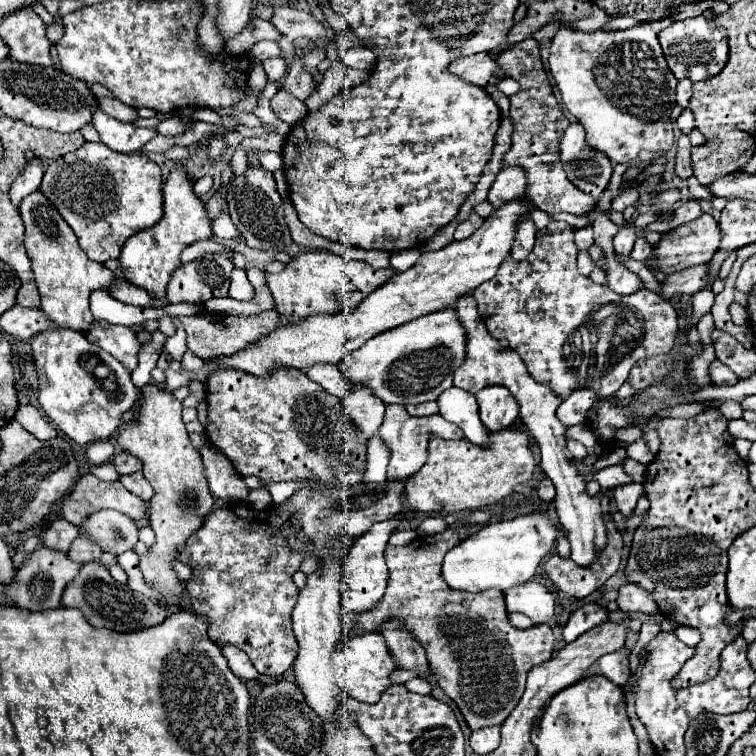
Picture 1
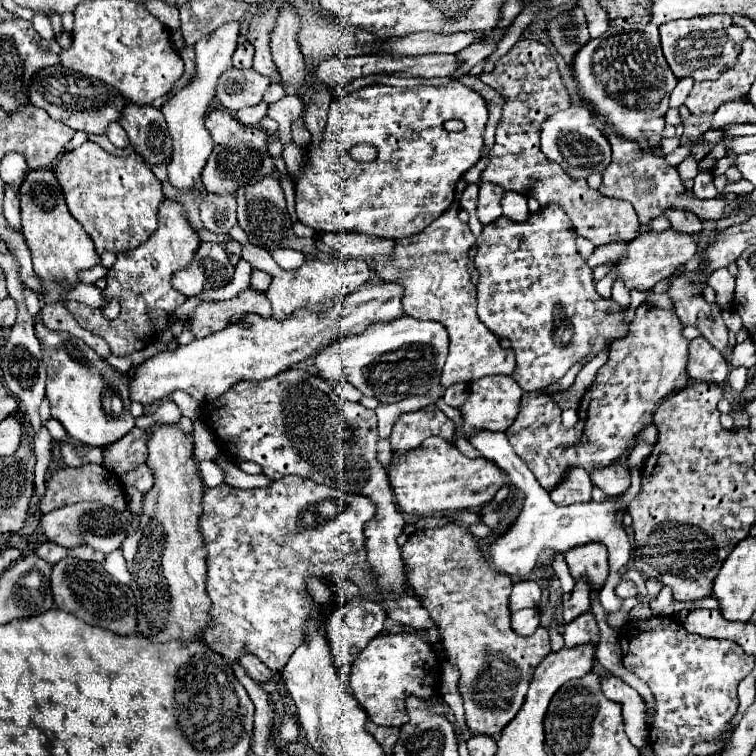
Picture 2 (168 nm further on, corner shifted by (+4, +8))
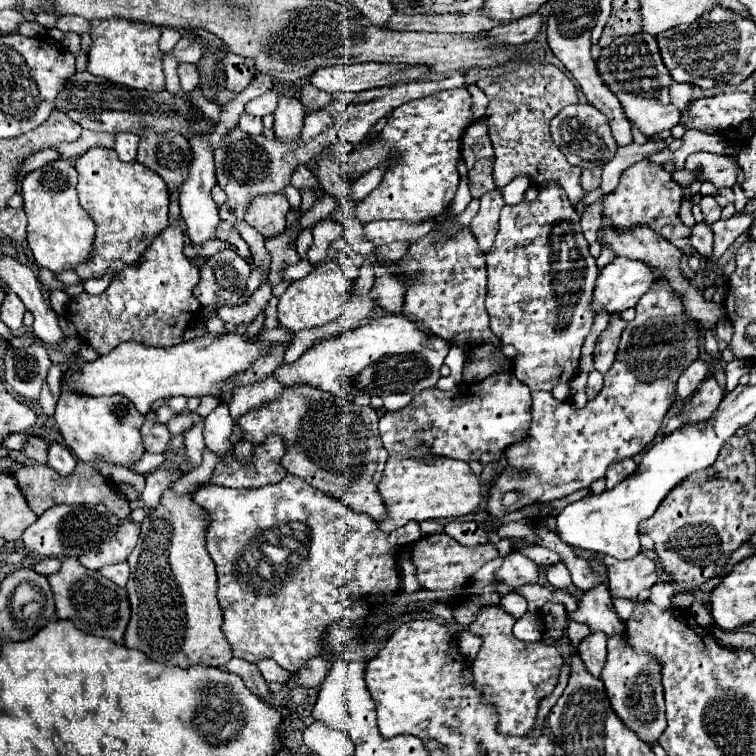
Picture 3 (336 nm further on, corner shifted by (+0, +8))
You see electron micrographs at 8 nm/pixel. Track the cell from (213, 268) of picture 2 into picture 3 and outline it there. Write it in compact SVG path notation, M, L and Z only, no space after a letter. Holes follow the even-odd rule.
M224 249L214 257L208 257L200 273L200 283L196 285L194 295L202 305L244 303L242 293L246 289L246 281L252 273L252 267L240 255L230 249Z

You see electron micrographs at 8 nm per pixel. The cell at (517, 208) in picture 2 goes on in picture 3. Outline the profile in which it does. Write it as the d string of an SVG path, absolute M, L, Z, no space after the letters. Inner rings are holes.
M516 177L512 179L504 189L502 189L502 197L506 201L506 205L518 205L520 201L524 201L524 193L530 187L528 177Z

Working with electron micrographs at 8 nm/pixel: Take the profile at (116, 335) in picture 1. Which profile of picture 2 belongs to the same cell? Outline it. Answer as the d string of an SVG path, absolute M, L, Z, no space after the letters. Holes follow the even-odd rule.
M166 199L158 209L156 233L152 233L150 239L146 243L142 243L140 247L126 251L126 253L120 253L114 267L106 275L108 285L102 291L104 301L108 303L112 299L118 299L120 301L120 315L116 319L106 319L102 315L102 309L92 309L92 307L80 305L76 301L68 301L64 305L86 331L102 337L108 343L112 355L124 357L124 355L130 355L134 351L140 351L150 341L156 339L156 327L150 319L150 309L146 303L158 303L158 311L164 311L170 317L174 317L174 311L188 297L178 293L172 287L172 277L176 271L186 269L190 265L198 245L200 245L200 239L198 239L196 231L190 227L188 219L184 217L182 205Z

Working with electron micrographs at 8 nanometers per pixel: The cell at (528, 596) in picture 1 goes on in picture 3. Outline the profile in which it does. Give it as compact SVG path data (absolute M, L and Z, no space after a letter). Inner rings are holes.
M510 593L510 595L502 597L500 607L502 607L504 611L508 611L512 617L518 619L518 617L522 617L522 615L526 613L526 609L528 609L528 601L526 601L522 595L518 595L518 593Z

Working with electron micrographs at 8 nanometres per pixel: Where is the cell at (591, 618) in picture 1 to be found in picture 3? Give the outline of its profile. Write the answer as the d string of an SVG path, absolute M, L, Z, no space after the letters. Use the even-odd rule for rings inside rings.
M590 633L578 645L578 653L586 663L588 673L594 677L600 677L600 671L606 663L606 641L608 637L604 637L604 633Z

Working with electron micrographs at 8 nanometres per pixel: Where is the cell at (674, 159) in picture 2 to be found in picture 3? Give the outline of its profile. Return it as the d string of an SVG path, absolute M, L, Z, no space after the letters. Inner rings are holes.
M692 153L686 159L686 169L698 169L702 181L712 181L716 187L732 187L740 173L740 163L728 155Z

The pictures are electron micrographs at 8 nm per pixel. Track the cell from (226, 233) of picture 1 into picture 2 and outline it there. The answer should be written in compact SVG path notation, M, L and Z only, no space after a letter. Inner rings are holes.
M238 225L232 227L230 237L240 243L242 259L246 259L254 269L268 271L274 277L268 291L266 291L266 295L272 303L272 317L274 319L286 319L298 309L308 309L308 311L314 311L314 313L322 313L324 309L328 309L328 307L336 305L338 301L342 301L346 295L354 293L360 285L368 283L368 279L372 275L370 265L362 259L352 259L352 261L344 261L344 263L342 261L324 263L324 261L318 261L318 259L310 259L300 269L284 271L276 265L276 261L270 257L270 253L266 249L260 249L256 245L252 245L248 241L248 235L244 235L244 231Z

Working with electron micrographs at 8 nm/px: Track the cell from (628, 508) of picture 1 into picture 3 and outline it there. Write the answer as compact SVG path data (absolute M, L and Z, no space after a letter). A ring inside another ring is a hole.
M624 459L616 465L612 465L606 471L606 489L614 489L620 481L624 481L628 475L632 475L636 471L636 463L634 459Z

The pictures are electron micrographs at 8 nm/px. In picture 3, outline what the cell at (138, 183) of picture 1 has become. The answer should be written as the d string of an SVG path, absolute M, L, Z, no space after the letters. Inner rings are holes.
M94 147L88 149L78 161L74 163L78 171L78 197L82 209L90 215L90 219L96 223L96 239L94 239L94 253L88 263L81 263L75 268L81 281L87 281L92 277L102 277L108 269L118 273L122 267L136 263L144 249L152 243L152 239L168 225L168 187L164 185L164 179L160 175L152 173L152 169L138 165L138 161L124 163L116 157L114 149Z

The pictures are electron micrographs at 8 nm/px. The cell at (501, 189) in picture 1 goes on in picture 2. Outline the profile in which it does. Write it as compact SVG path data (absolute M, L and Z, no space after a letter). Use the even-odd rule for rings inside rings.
M480 183L480 197L476 203L476 213L482 225L490 225L502 215L502 207L500 207L502 195L504 195L504 189L500 189L500 185Z

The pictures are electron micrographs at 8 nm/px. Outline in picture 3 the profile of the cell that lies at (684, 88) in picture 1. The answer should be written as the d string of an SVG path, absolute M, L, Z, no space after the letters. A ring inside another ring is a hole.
M674 83L674 85L670 87L672 103L674 103L680 111L684 111L684 107L688 107L688 105L692 103L692 91L694 91L694 87L690 87L690 85L686 85L686 83Z

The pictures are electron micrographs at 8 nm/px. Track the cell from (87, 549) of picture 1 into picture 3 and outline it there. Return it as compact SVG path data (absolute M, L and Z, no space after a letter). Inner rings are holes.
M124 519L118 533L110 541L106 541L96 553L80 555L78 561L86 569L92 569L92 571L98 571L98 569L102 569L104 565L110 565L110 563L124 561L130 555L130 551L134 549L138 535L140 535L140 523Z

